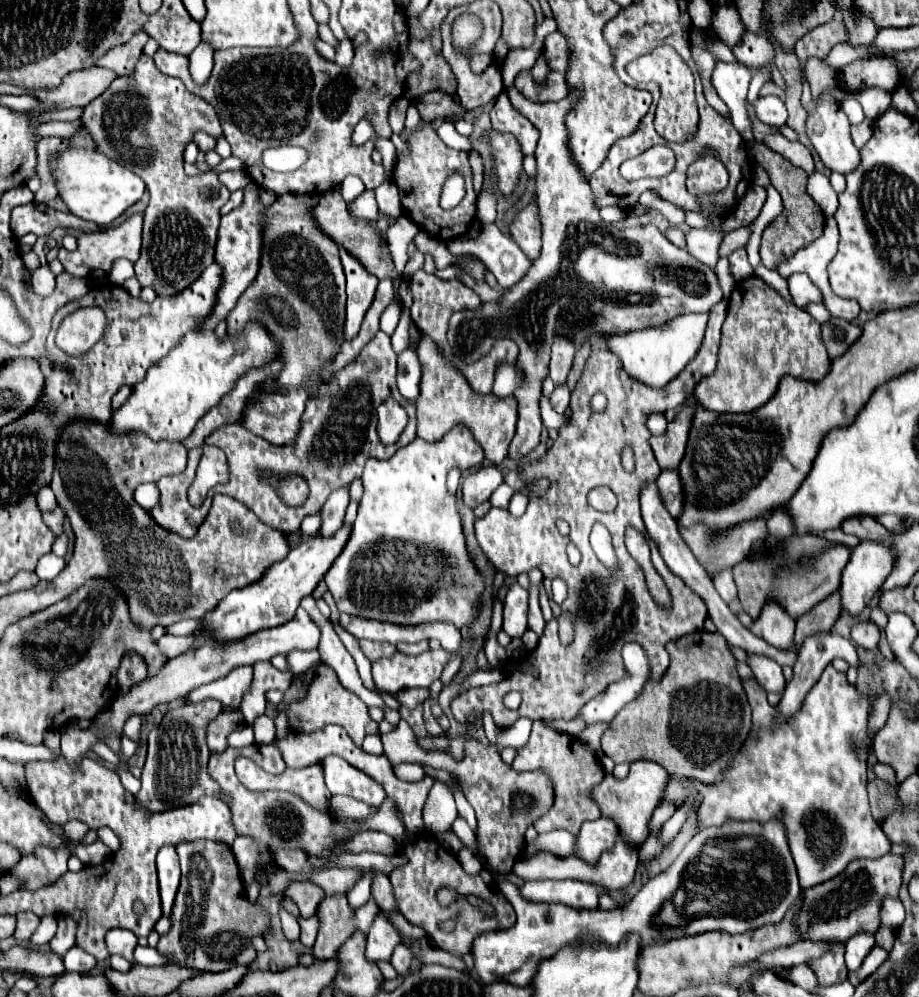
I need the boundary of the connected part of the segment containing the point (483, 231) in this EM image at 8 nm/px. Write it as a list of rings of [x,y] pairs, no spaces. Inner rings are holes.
[[[482,220],[478,222],[480,222],[480,236],[476,240],[458,238],[448,242],[448,248],[452,254],[478,256],[496,276],[500,288],[506,290],[526,274],[532,262],[506,234],[498,230],[496,224],[484,224]]]

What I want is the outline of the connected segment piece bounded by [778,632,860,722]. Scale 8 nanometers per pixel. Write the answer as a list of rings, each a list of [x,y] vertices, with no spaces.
[[[836,632],[812,634],[812,636],[808,636],[808,638],[802,642],[802,646],[796,650],[794,676],[792,676],[792,680],[788,682],[786,692],[784,692],[784,696],[782,696],[780,704],[778,704],[778,710],[780,710],[780,718],[778,718],[778,722],[788,720],[790,714],[796,714],[796,712],[800,710],[804,696],[806,696],[808,690],[818,682],[822,670],[824,670],[834,658],[844,658],[850,666],[860,666],[860,660],[856,658],[856,648],[854,648],[854,644],[852,644],[850,640],[846,640],[846,638],[842,638],[842,636],[836,634]]]

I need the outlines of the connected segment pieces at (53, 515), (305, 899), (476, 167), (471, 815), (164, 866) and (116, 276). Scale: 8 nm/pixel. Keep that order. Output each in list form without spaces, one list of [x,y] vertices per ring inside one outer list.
[[[58,506],[56,510],[42,513],[44,523],[56,534],[58,538],[63,532],[64,518],[66,514],[62,512],[62,508]]]
[[[292,882],[284,894],[296,902],[296,906],[300,910],[300,918],[314,916],[316,906],[324,898],[324,890],[312,882]]]
[[[470,152],[470,164],[472,164],[474,178],[476,178],[476,180],[480,178],[480,184],[482,184],[482,176],[484,176],[484,162],[482,162],[482,156],[480,156],[478,152]]]
[[[457,790],[454,793],[454,799],[458,810],[458,814],[466,818],[469,826],[472,828],[472,830],[474,830],[474,833],[476,833],[477,830],[476,815],[473,808],[466,800],[463,792]]]
[[[164,846],[158,852],[158,884],[160,884],[160,904],[162,916],[168,916],[174,904],[174,896],[180,884],[180,866],[174,846]]]
[[[118,258],[108,274],[108,282],[114,284],[114,286],[122,286],[124,280],[132,278],[134,276],[134,264],[130,260],[124,260],[124,258]]]

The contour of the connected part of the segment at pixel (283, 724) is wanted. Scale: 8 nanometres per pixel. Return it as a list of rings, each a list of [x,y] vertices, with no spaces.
[[[281,711],[277,714],[277,717],[275,718],[275,724],[276,738],[284,738],[290,733],[290,724],[284,711]]]

